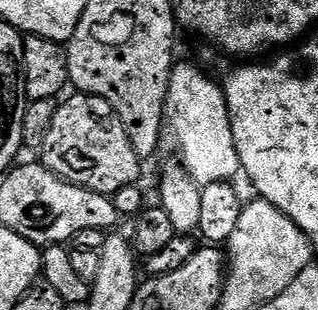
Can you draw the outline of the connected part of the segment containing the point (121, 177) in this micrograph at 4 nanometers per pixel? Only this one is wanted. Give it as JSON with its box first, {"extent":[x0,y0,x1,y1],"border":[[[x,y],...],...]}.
{"extent":[40,92,143,195],"border":[[[82,92],[74,96],[66,96],[60,102],[62,105],[54,111],[49,130],[45,133],[45,142],[41,145],[40,164],[63,180],[96,193],[112,195],[123,187],[137,185],[143,161],[135,153],[124,123],[116,115],[104,117],[97,113],[99,101],[96,97]]]}

